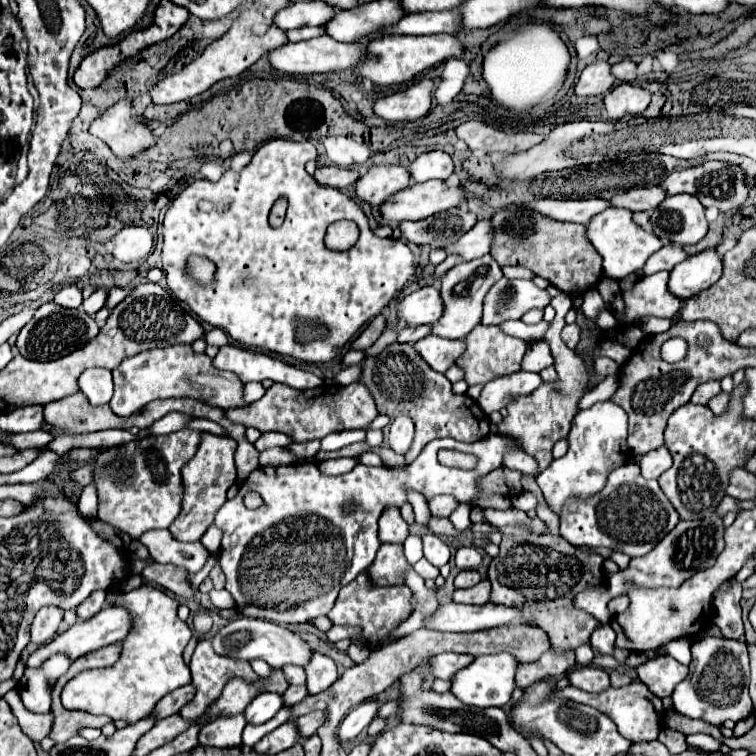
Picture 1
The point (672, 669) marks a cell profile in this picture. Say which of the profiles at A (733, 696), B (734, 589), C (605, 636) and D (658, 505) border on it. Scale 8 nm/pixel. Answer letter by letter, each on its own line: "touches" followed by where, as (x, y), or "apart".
A: touches (682, 680)
B: apart
C: apart
D: apart

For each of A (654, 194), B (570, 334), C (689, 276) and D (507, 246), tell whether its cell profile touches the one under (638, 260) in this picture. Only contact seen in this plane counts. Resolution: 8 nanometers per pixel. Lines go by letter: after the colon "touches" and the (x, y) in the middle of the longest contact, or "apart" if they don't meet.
A: touches (624, 207)
B: apart
C: apart
D: touches (595, 248)

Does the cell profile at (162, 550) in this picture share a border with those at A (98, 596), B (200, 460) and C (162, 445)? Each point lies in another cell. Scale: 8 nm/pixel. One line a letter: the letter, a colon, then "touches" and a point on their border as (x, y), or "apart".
A: apart
B: touches (180, 540)
C: touches (151, 529)

